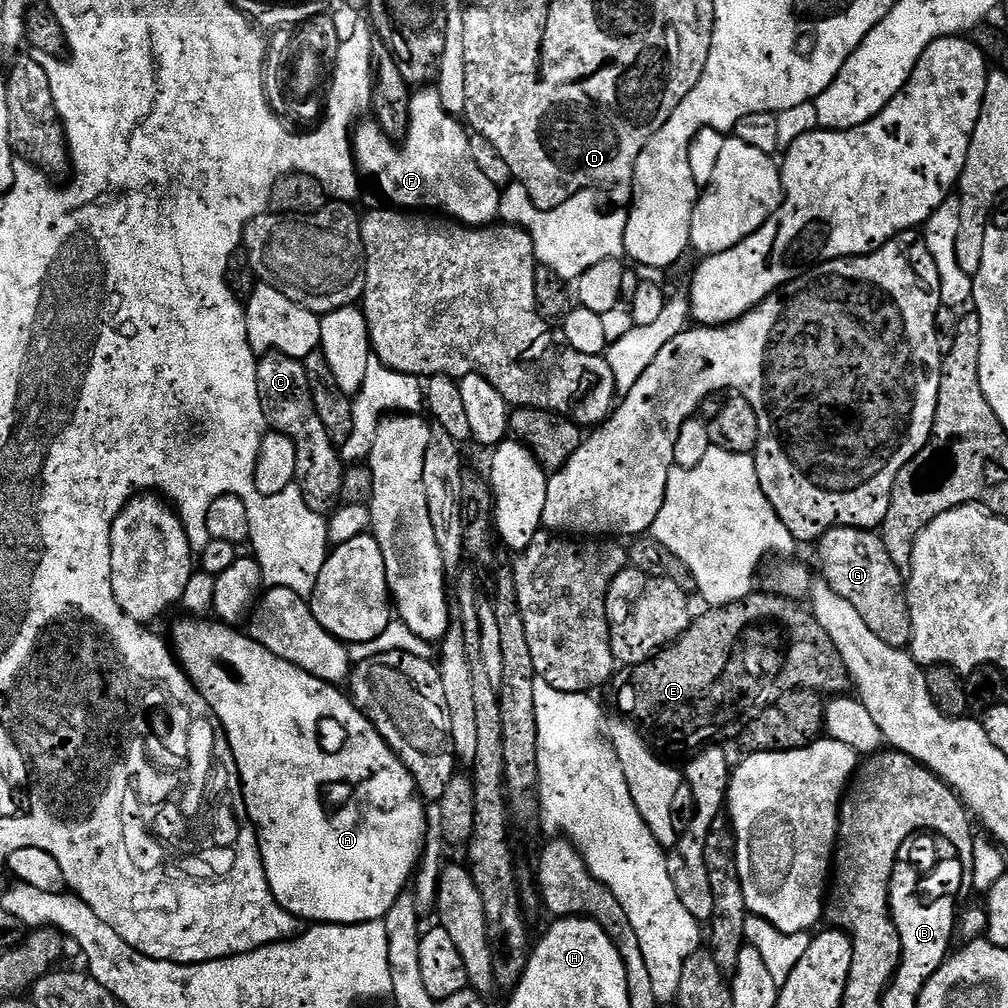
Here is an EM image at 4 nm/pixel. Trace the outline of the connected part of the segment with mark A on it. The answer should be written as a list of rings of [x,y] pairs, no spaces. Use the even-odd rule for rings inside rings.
[[[188,618],[180,620],[172,628],[171,647],[174,655],[188,679],[206,698],[208,709],[216,717],[219,727],[228,737],[228,745],[240,775],[240,789],[244,791],[244,805],[248,811],[248,819],[256,829],[256,840],[260,844],[260,857],[266,870],[266,878],[270,892],[290,915],[301,922],[312,924],[365,924],[371,920],[383,920],[394,906],[395,900],[409,887],[408,879],[412,871],[417,871],[425,851],[424,831],[428,824],[424,821],[425,801],[416,791],[414,778],[404,769],[404,763],[396,757],[392,747],[376,732],[376,728],[368,721],[368,717],[352,703],[347,695],[339,692],[335,683],[319,680],[306,670],[278,658],[278,654],[270,654],[266,646],[262,646],[239,627],[229,626],[209,618]]]

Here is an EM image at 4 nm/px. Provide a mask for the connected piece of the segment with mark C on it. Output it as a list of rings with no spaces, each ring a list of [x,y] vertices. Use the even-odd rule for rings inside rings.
[[[269,352],[259,357],[256,365],[258,374],[258,398],[264,411],[264,418],[267,427],[273,432],[280,432],[290,442],[294,442],[296,451],[296,478],[295,483],[300,485],[300,492],[304,495],[304,500],[315,512],[324,514],[332,503],[339,501],[342,490],[343,476],[346,471],[346,464],[341,460],[341,453],[337,445],[332,445],[332,436],[329,425],[324,423],[323,418],[318,414],[316,404],[312,401],[312,391],[308,375],[301,361],[283,356],[280,352]]]

